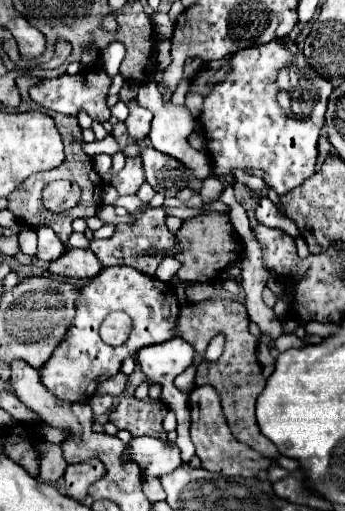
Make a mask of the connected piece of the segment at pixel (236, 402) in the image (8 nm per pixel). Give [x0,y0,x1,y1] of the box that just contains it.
[178,299,278,463]

